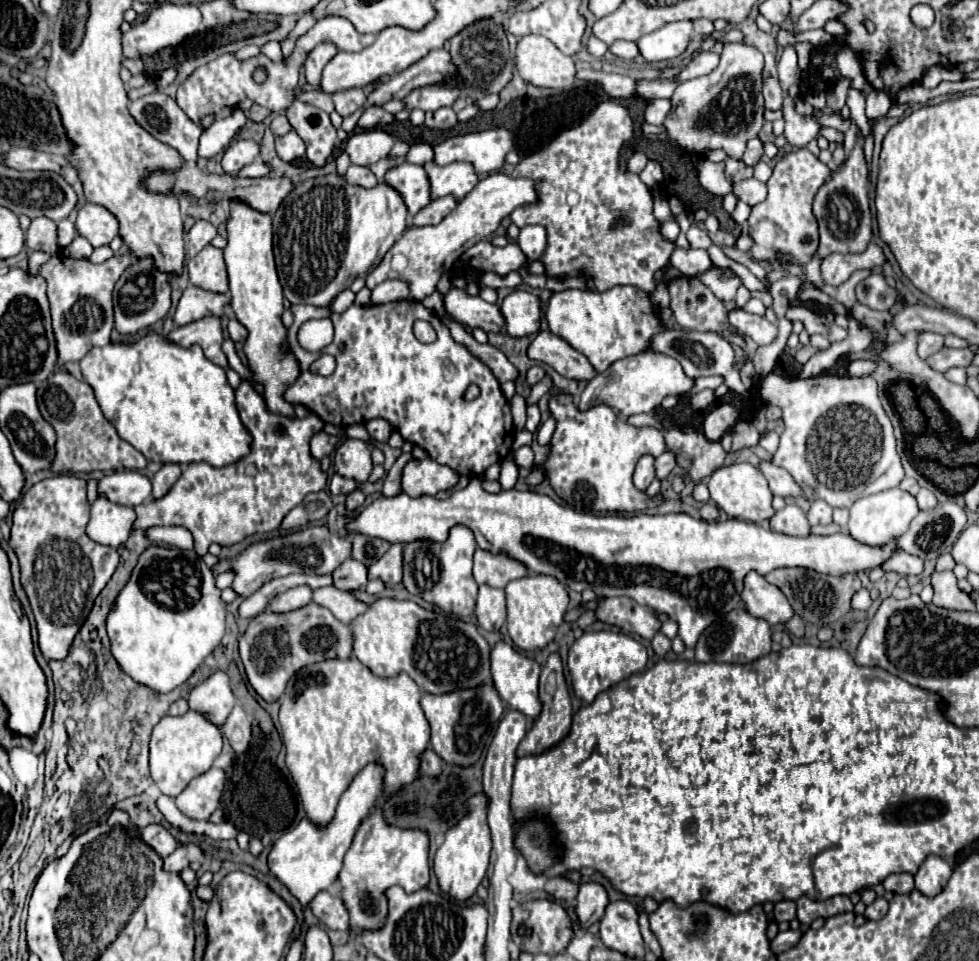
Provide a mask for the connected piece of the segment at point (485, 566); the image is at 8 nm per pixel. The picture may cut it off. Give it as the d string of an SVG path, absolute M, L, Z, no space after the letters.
M480 548L474 554L474 580L478 584L504 588L508 582L522 578L526 574L528 574L528 570L520 562L516 562L504 554L494 556Z

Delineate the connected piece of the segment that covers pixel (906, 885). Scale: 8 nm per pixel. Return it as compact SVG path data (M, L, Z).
M898 872L898 874L890 874L882 884L884 884L884 888L888 892L906 894L906 892L910 892L914 888L914 878L908 872Z

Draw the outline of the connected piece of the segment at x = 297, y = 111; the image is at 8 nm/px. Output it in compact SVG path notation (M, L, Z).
M294 100L286 110L286 118L294 132L304 140L306 158L314 166L324 166L336 144L336 128L332 126L330 116L324 110Z

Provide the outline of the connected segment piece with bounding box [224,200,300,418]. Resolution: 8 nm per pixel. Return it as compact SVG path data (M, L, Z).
M232 200L230 208L232 218L228 220L228 246L224 248L224 260L230 278L230 306L234 316L248 330L248 338L244 342L248 370L252 372L252 380L264 388L262 398L268 410L296 418L294 404L284 400L284 388L298 380L300 364L288 348L288 330L282 324L284 294L272 254L272 222L268 214L256 212L242 202Z

